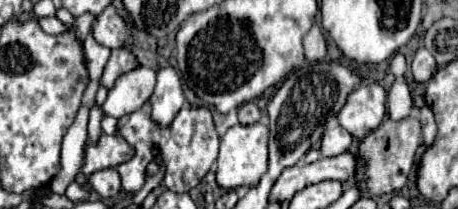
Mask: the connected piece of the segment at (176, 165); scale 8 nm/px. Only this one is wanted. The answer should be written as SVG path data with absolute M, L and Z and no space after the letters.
M143 103L137 111L119 117L117 133L131 145L133 157L121 165L117 165L117 171L121 175L123 189L127 193L135 193L143 187L143 173L145 167L155 161L153 147L159 149L159 155L165 163L165 177L163 183L169 191L175 193L187 193L193 187L199 185L199 181L207 175L209 167L217 159L217 149L219 149L219 135L213 123L213 113L207 107L195 107L185 103L181 111L175 115L173 123L167 127L161 127L151 119L151 103Z

